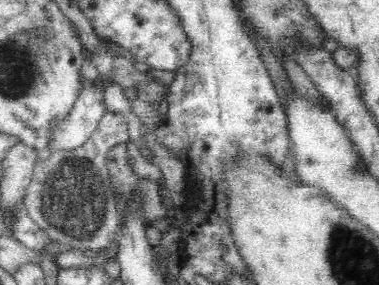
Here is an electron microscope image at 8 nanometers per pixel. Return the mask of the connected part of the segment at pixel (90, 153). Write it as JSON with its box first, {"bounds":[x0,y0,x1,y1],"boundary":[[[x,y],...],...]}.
{"bounds":[23,111,128,252],"boundary":[[[106,111],[92,136],[78,148],[71,151],[56,151],[46,160],[38,160],[32,171],[32,178],[24,196],[23,205],[29,217],[46,234],[47,242],[57,241],[66,244],[69,249],[81,252],[104,252],[119,231],[118,210],[115,194],[110,186],[107,169],[107,154],[113,146],[127,143],[128,127],[124,116],[117,112]]]}

